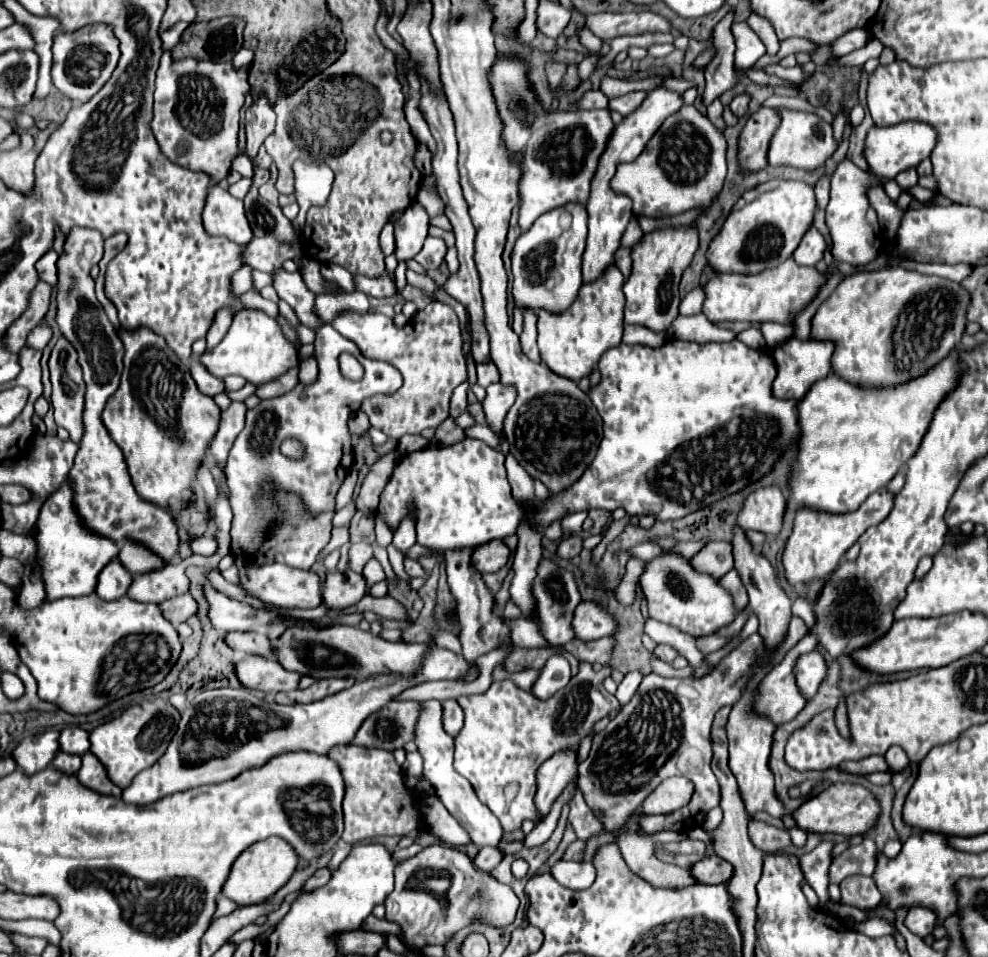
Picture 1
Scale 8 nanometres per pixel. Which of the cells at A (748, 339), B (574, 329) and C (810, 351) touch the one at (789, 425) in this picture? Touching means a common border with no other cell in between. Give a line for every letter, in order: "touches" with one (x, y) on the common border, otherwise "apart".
A: touches (749, 346)
B: touches (607, 351)
C: touches (773, 381)

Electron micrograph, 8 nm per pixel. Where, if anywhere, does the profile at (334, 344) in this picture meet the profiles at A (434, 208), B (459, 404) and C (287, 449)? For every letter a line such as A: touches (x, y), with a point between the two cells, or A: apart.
A: apart
B: apart
C: touches (292, 458)

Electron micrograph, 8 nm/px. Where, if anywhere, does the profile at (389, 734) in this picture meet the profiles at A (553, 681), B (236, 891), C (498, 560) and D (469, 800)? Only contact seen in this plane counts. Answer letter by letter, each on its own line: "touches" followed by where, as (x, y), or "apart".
A: apart
B: apart
C: apart
D: touches (417, 720)

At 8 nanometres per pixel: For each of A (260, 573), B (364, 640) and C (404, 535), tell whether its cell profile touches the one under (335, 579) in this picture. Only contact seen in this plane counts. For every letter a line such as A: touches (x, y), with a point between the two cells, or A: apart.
A: touches (322, 592)
B: apart
C: apart

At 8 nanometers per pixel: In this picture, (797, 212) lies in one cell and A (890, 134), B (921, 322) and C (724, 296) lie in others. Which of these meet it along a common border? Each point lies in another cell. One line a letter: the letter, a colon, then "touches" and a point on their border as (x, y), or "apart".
A: apart
B: apart
C: touches (756, 272)

